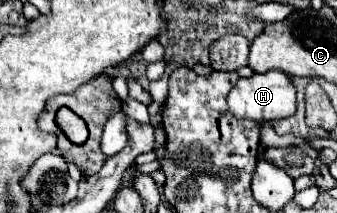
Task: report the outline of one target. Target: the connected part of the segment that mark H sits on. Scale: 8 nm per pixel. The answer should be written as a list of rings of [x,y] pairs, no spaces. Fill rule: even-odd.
[[[270,70],[266,74],[252,74],[250,78],[240,78],[228,94],[228,110],[234,118],[246,118],[254,122],[272,122],[288,118],[296,112],[296,88],[282,70]]]

